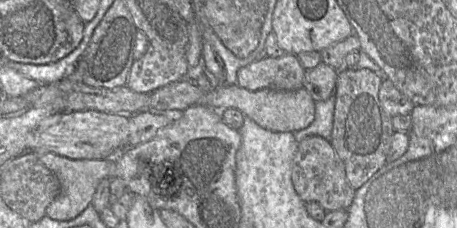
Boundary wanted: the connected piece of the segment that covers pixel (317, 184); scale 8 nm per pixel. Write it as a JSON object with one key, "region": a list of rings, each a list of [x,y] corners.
{"region":[[[309,136],[298,142],[292,162],[292,182],[295,191],[305,202],[316,202],[327,212],[348,210],[355,190],[350,186],[345,173],[345,166],[330,142],[320,136]]]}

